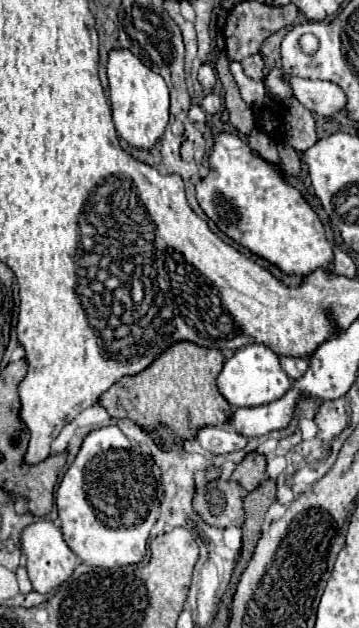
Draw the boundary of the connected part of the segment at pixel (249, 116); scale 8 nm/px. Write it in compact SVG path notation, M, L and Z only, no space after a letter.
M225 54L217 56L215 70L217 70L217 76L219 76L223 88L225 88L225 108L231 112L229 122L241 136L247 138L251 134L251 130L255 128L255 114L253 114L253 108L249 108L243 102L243 98L239 96L239 88L229 72L229 60Z

